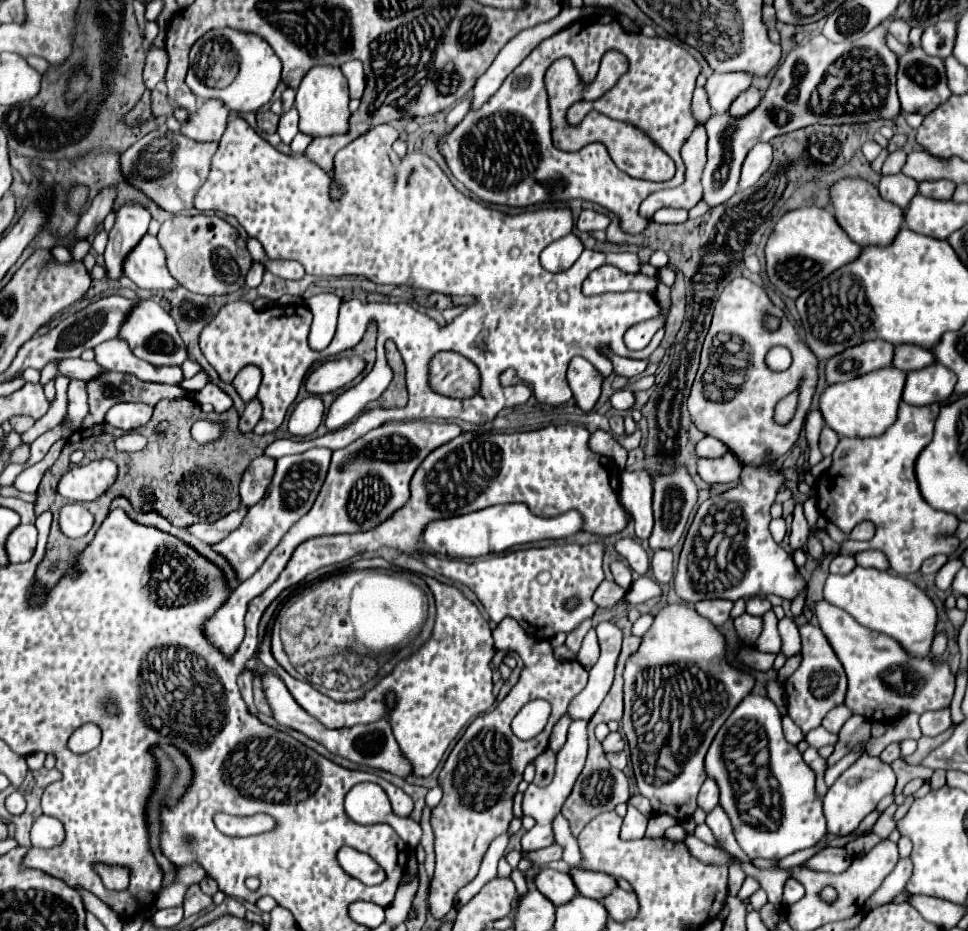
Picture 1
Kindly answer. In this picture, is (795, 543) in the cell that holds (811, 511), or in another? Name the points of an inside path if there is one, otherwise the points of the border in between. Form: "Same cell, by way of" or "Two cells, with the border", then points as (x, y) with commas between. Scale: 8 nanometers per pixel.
Two cells, with the border (803, 504), (804, 515), (806, 516), (807, 522), (809, 523), (812, 534)

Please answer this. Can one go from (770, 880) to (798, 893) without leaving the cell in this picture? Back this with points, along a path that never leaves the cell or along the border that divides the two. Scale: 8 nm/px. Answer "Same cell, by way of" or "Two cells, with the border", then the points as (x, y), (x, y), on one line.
Two cells, with the border (781, 904), (783, 897), (783, 886), (787, 883), (788, 879), (793, 877)

